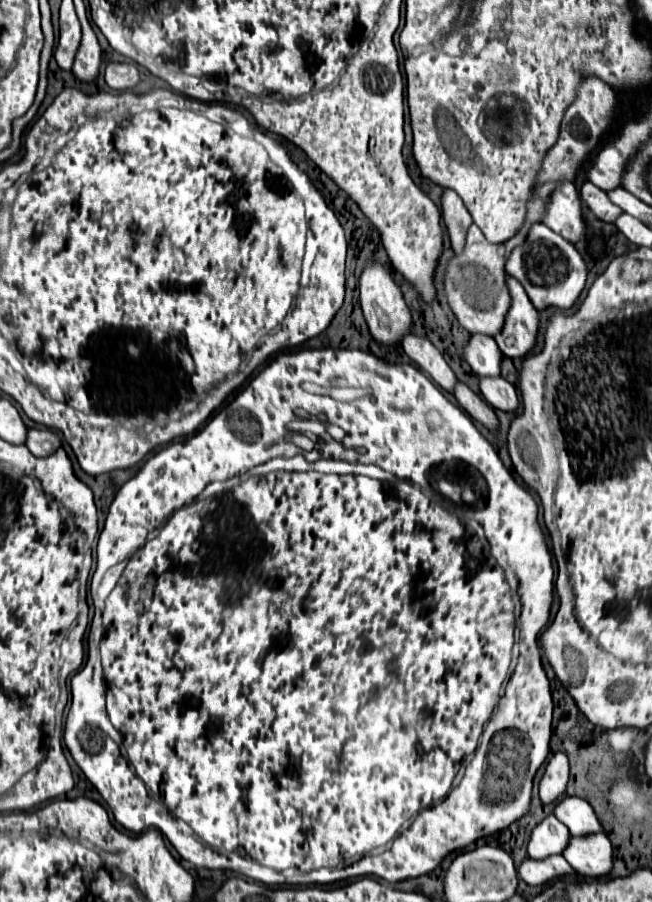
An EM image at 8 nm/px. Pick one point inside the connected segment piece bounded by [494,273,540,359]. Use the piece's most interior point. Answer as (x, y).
(517, 337)

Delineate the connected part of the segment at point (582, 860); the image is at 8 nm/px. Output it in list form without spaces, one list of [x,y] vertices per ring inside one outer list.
[[[604,833],[570,837],[562,855],[584,877],[602,877],[612,869],[612,845]]]

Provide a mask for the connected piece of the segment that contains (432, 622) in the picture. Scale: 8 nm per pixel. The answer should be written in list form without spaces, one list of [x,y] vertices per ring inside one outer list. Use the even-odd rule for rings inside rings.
[[[327,347],[327,348],[321,348],[321,349],[304,349],[304,350],[302,350],[302,351],[298,351],[298,353],[280,353],[280,355],[278,355],[278,357],[276,357],[276,359],[274,359],[274,361],[272,361],[272,363],[270,363],[270,365],[266,365],[266,369],[264,369],[264,371],[260,371],[260,373],[258,373],[258,375],[256,375],[256,377],[254,377],[254,379],[252,379],[252,381],[250,381],[250,383],[248,383],[248,385],[246,385],[246,387],[244,387],[244,389],[242,389],[242,391],[240,391],[240,393],[238,393],[238,395],[236,395],[236,399],[234,399],[234,401],[232,401],[232,403],[228,403],[228,405],[226,405],[226,407],[222,407],[222,409],[220,409],[220,411],[218,411],[218,413],[216,413],[216,415],[214,415],[214,417],[212,417],[212,419],[210,419],[210,423],[206,423],[206,425],[204,425],[204,427],[202,427],[202,429],[200,429],[200,431],[198,431],[198,433],[194,433],[194,435],[192,435],[192,437],[188,437],[188,439],[182,439],[182,441],[176,441],[176,443],[172,443],[172,445],[168,445],[168,447],[164,447],[164,449],[160,449],[160,451],[158,451],[158,453],[154,453],[154,455],[152,455],[152,457],[150,457],[150,459],[148,459],[148,461],[146,461],[146,463],[144,463],[144,465],[142,465],[142,469],[140,469],[140,471],[138,471],[138,473],[136,473],[136,475],[134,475],[134,477],[132,477],[132,479],[130,479],[130,481],[126,481],[126,483],[124,483],[124,485],[122,485],[122,487],[120,487],[120,491],[118,491],[118,493],[116,493],[116,497],[114,497],[114,501],[112,501],[112,505],[110,505],[110,509],[108,509],[108,517],[106,517],[106,525],[104,525],[104,529],[102,529],[102,533],[100,533],[100,539],[98,539],[98,547],[96,547],[96,571],[94,571],[94,577],[92,577],[92,591],[94,591],[94,589],[98,589],[98,585],[100,585],[100,579],[102,579],[102,575],[104,575],[104,573],[106,573],[106,571],[108,571],[108,569],[110,569],[110,567],[114,567],[114,565],[116,565],[116,563],[120,563],[120,561],[126,561],[126,559],[130,559],[130,557],[132,557],[132,555],[134,555],[134,559],[136,559],[136,561],[132,561],[132,559],[130,559],[130,561],[128,561],[128,567],[126,567],[126,571],[124,571],[124,575],[122,575],[122,577],[120,577],[120,581],[118,581],[118,583],[116,583],[116,587],[114,587],[114,591],[112,591],[112,593],[110,593],[110,595],[108,595],[108,599],[106,599],[106,609],[104,609],[104,613],[102,613],[102,617],[101,617],[101,615],[95,615],[95,616],[94,616],[94,618],[93,618],[93,620],[92,620],[92,623],[91,623],[91,627],[90,627],[90,631],[89,631],[89,637],[88,637],[88,659],[86,659],[86,664],[85,664],[85,665],[84,665],[84,667],[82,667],[82,669],[80,669],[80,671],[78,671],[78,673],[76,673],[76,675],[74,675],[74,677],[72,677],[72,681],[70,681],[70,691],[72,691],[72,707],[70,707],[70,711],[68,711],[68,717],[66,717],[66,729],[64,729],[64,743],[66,743],[66,747],[68,747],[68,751],[70,751],[70,753],[72,753],[72,757],[74,757],[74,761],[76,761],[76,763],[78,763],[78,767],[80,767],[80,769],[82,769],[82,771],[84,771],[84,775],[86,775],[86,777],[88,777],[88,781],[90,781],[90,783],[92,783],[92,785],[94,785],[94,787],[96,787],[96,789],[98,789],[98,793],[100,793],[100,795],[102,795],[102,799],[104,799],[104,801],[106,801],[106,803],[108,803],[108,807],[110,807],[110,809],[112,809],[112,813],[114,813],[114,819],[116,819],[116,821],[118,821],[118,823],[120,823],[120,825],[122,825],[122,827],[124,827],[124,829],[128,829],[128,831],[132,831],[132,833],[140,833],[140,831],[142,831],[142,829],[148,829],[148,827],[154,827],[154,829],[160,829],[160,831],[162,831],[162,833],[164,833],[164,835],[166,835],[166,839],[168,839],[168,841],[170,841],[170,843],[172,843],[172,847],[174,847],[174,849],[176,849],[176,851],[178,851],[178,853],[180,853],[180,857],[182,857],[182,859],[186,859],[186,861],[190,861],[190,863],[192,863],[192,865],[194,865],[194,867],[196,867],[196,868],[204,868],[204,869],[222,869],[222,870],[228,870],[228,869],[229,869],[229,870],[231,870],[231,871],[234,871],[234,872],[236,872],[236,871],[237,871],[237,873],[238,873],[238,874],[240,874],[240,875],[241,875],[241,876],[245,876],[245,877],[246,877],[246,878],[248,878],[248,879],[253,879],[253,880],[254,880],[254,881],[260,881],[260,883],[266,883],[266,885],[280,885],[280,884],[282,884],[282,885],[293,885],[293,886],[308,886],[308,885],[321,885],[321,884],[319,884],[319,883],[322,883],[322,885],[324,885],[324,883],[334,883],[334,881],[342,881],[342,879],[352,879],[352,877],[364,877],[364,875],[372,875],[372,877],[380,877],[380,879],[384,879],[384,881],[388,881],[388,883],[396,883],[396,881],[404,881],[404,879],[410,879],[410,877],[420,877],[420,875],[426,875],[426,873],[430,873],[430,871],[434,871],[434,869],[436,869],[436,867],[438,867],[438,865],[440,865],[440,861],[442,861],[442,859],[444,859],[444,857],[446,857],[446,855],[448,855],[448,853],[450,853],[450,851],[454,851],[454,849],[460,849],[460,847],[464,847],[464,845],[468,845],[468,843],[472,843],[472,841],[476,841],[476,839],[480,839],[480,837],[484,837],[484,835],[492,835],[492,833],[496,833],[496,831],[502,831],[502,829],[506,829],[506,827],[508,827],[508,825],[510,825],[510,823],[512,823],[512,821],[516,821],[516,819],[520,819],[520,817],[522,817],[522,815],[526,815],[526,811],[528,811],[528,801],[530,801],[530,791],[532,791],[532,779],[534,779],[534,775],[536,775],[536,771],[538,771],[538,767],[540,767],[540,765],[542,765],[542,763],[544,763],[544,759],[546,759],[546,757],[548,757],[548,743],[550,743],[550,735],[552,735],[552,709],[554,709],[554,703],[552,703],[552,693],[550,693],[550,681],[548,681],[548,677],[546,677],[546,673],[544,673],[544,669],[540,669],[540,667],[538,667],[538,659],[520,659],[520,663],[518,663],[518,667],[516,667],[516,669],[514,669],[514,673],[512,673],[512,677],[510,677],[510,681],[508,681],[508,685],[506,685],[506,693],[504,693],[504,697],[502,697],[502,699],[500,699],[500,687],[502,687],[502,683],[504,683],[504,679],[506,679],[506,675],[508,675],[508,667],[510,667],[510,659],[512,659],[512,645],[514,645],[514,623],[516,623],[516,617],[514,617],[514,601],[512,601],[512,595],[510,595],[510,587],[508,587],[508,583],[506,583],[506,575],[504,575],[504,572],[505,572],[505,574],[513,574],[513,575],[515,575],[515,576],[516,576],[516,577],[518,577],[518,579],[520,579],[520,587],[518,587],[518,595],[520,595],[520,601],[522,601],[522,615],[520,615],[520,657],[540,657],[540,655],[542,655],[542,653],[540,653],[540,647],[538,647],[538,635],[540,635],[540,631],[542,631],[542,629],[544,629],[544,627],[546,627],[546,623],[548,623],[548,617],[550,617],[550,603],[552,603],[552,589],[554,589],[554,587],[552,587],[552,577],[554,577],[554,571],[552,571],[552,555],[550,555],[550,551],[548,551],[548,545],[546,545],[546,537],[544,537],[544,533],[542,533],[542,529],[540,529],[540,525],[538,525],[538,508],[539,508],[539,507],[538,507],[538,503],[537,503],[537,501],[536,501],[536,498],[535,498],[535,497],[534,497],[534,495],[533,495],[533,494],[532,494],[532,493],[530,493],[530,492],[531,492],[531,491],[530,491],[530,490],[529,490],[529,489],[528,489],[528,488],[526,488],[526,487],[522,487],[522,485],[520,485],[520,484],[519,484],[519,483],[518,483],[518,482],[516,482],[516,479],[514,479],[514,477],[512,477],[512,473],[510,473],[510,471],[508,471],[508,469],[506,469],[506,467],[504,467],[504,463],[502,463],[502,461],[500,461],[500,457],[498,457],[498,453],[496,453],[496,451],[494,451],[494,447],[492,447],[492,445],[490,445],[490,443],[488,443],[488,441],[486,441],[486,439],[484,439],[484,435],[482,435],[482,433],[480,433],[480,431],[478,431],[478,429],[476,429],[476,425],[474,425],[474,423],[472,423],[472,419],[470,419],[470,417],[468,417],[468,415],[466,415],[466,413],[464,413],[464,411],[460,411],[460,407],[456,407],[456,405],[452,405],[452,403],[450,403],[450,401],[448,401],[448,399],[446,399],[446,397],[444,397],[444,395],[442,395],[442,393],[440,393],[440,391],[438,391],[438,387],[436,387],[436,385],[434,385],[434,383],[432,383],[432,381],[430,381],[430,379],[428,379],[428,377],[426,377],[426,375],[424,375],[424,373],[422,373],[422,371],[420,371],[420,369],[416,369],[416,367],[414,367],[414,365],[388,365],[388,363],[382,363],[382,361],[380,361],[380,359],[376,359],[376,357],[374,357],[374,355],[370,355],[370,353],[364,353],[364,351],[358,351],[358,349],[351,349],[351,348],[345,348],[345,349],[342,349],[342,348],[340,348],[340,349],[333,349],[333,348],[330,348],[330,347]],[[308,385],[318,385],[318,387],[319,387],[319,393],[310,393],[310,391],[306,391],[306,389],[308,389]],[[294,409],[304,409],[304,411],[306,411],[306,413],[310,413],[310,419],[314,419],[314,417],[316,417],[316,415],[322,415],[322,417],[324,417],[324,419],[326,419],[326,421],[328,421],[328,423],[332,423],[332,425],[338,425],[338,427],[342,427],[342,429],[344,429],[344,431],[346,431],[346,435],[344,435],[344,439],[342,439],[342,444],[341,444],[341,443],[340,443],[340,442],[337,442],[337,441],[335,441],[335,440],[330,440],[330,441],[323,441],[323,442],[319,442],[319,441],[318,441],[318,442],[316,442],[316,443],[315,443],[315,448],[314,448],[314,450],[316,450],[316,451],[317,451],[317,452],[318,452],[318,453],[319,453],[319,455],[321,455],[321,456],[322,456],[322,457],[325,457],[325,458],[333,458],[333,459],[335,459],[335,458],[337,458],[337,456],[338,456],[338,455],[340,455],[340,454],[342,454],[342,452],[344,452],[344,447],[350,447],[350,451],[354,451],[354,453],[356,453],[356,461],[360,461],[360,463],[374,463],[374,465],[360,465],[360,463],[349,463],[349,462],[346,462],[346,461],[335,461],[335,460],[326,460],[326,459],[321,459],[321,460],[319,460],[319,461],[317,461],[317,462],[315,462],[315,463],[313,463],[313,464],[312,464],[312,469],[308,469],[308,471],[284,471],[284,469],[278,469],[278,471],[266,471],[266,473],[258,473],[258,467],[260,467],[260,465],[266,465],[266,463],[268,463],[268,461],[270,461],[270,459],[274,459],[274,457],[294,457],[294,456],[295,456],[295,455],[298,455],[298,453],[302,453],[302,455],[304,455],[304,457],[306,457],[306,459],[310,459],[310,457],[308,457],[308,453],[306,453],[306,451],[303,451],[303,450],[302,450],[302,449],[300,449],[300,447],[294,447],[294,445],[292,445],[292,443],[288,443],[288,441],[286,441],[286,439],[284,439],[284,435],[286,435],[286,425],[288,425],[288,423],[290,423],[290,421],[292,421],[292,419],[298,419],[298,417],[296,417],[296,413],[294,413]],[[432,409],[434,409],[434,411],[440,411],[440,417],[442,417],[442,423],[440,423],[440,427],[436,427],[436,429],[434,429],[434,427],[430,427],[430,425],[428,425],[428,417],[426,417],[426,415],[428,415],[428,413],[430,413],[430,411],[432,411]],[[380,467],[382,467],[382,469],[386,469],[386,471],[390,471],[390,473],[394,473],[394,475],[396,475],[396,477],[400,477],[400,479],[408,479],[408,481],[388,481],[388,479],[390,479],[390,477],[392,477],[392,475],[390,475],[390,473],[386,473],[386,471],[382,471],[382,469],[380,469]],[[430,471],[444,471],[444,475],[448,475],[448,477],[446,477],[446,479],[448,479],[448,481],[454,481],[454,483],[460,483],[460,485],[464,485],[464,489],[466,489],[466,487],[468,487],[468,489],[470,489],[470,491],[472,491],[472,493],[474,493],[474,497],[476,497],[476,499],[474,499],[474,501],[472,501],[472,503],[470,503],[470,505],[456,505],[456,503],[452,503],[452,501],[450,501],[450,499],[446,499],[446,497],[444,497],[444,495],[442,495],[442,493],[440,493],[440,491],[436,491],[436,489],[432,489],[432,485],[430,485],[430,479],[428,479],[428,475],[430,475]],[[458,507],[460,507],[460,511],[462,511],[462,513],[464,513],[464,515],[468,515],[468,518],[469,518],[469,519],[467,519],[467,527],[466,527],[466,525],[464,525],[464,523],[462,523],[462,521],[460,521],[460,519],[458,519],[458,517],[457,517],[457,516],[456,516],[456,515],[455,515],[455,514],[454,514],[454,513],[458,513]],[[156,527],[160,527],[160,533],[158,533],[158,537],[154,537],[154,539],[152,539],[152,541],[146,541],[146,535],[148,535],[148,533],[150,533],[150,531],[152,531],[152,529],[156,529]],[[476,536],[484,536],[484,537],[485,537],[485,538],[486,538],[486,539],[487,539],[487,541],[488,541],[488,543],[489,543],[489,547],[490,547],[490,550],[489,550],[489,551],[490,551],[490,555],[488,555],[488,557],[486,557],[486,549],[484,549],[484,543],[482,543],[482,541],[480,541],[480,539],[478,539],[478,537],[476,537]],[[112,725],[114,725],[114,727],[116,727],[116,729],[118,729],[118,733],[120,733],[120,735],[122,735],[122,745],[124,745],[124,749],[126,749],[126,753],[128,753],[128,759],[130,759],[130,763],[132,763],[132,765],[134,765],[134,769],[138,769],[138,777],[140,777],[140,779],[138,779],[138,777],[136,777],[136,775],[134,775],[134,773],[132,773],[132,771],[130,771],[130,765],[128,765],[128,761],[126,761],[126,759],[124,759],[124,757],[122,757],[122,753],[120,753],[120,749],[118,749],[118,745],[116,745],[116,743],[114,743],[114,741],[112,741],[112,737],[110,737],[110,733],[108,733],[108,731],[112,731]],[[504,729],[516,729],[516,731],[520,731],[520,733],[524,733],[524,735],[528,735],[528,741],[530,741],[530,755],[528,755],[528,767],[526,767],[526,779],[502,779],[502,781],[500,781],[500,779],[498,779],[498,763],[496,763],[496,765],[494,765],[494,749],[492,749],[492,747],[494,747],[494,745],[492,745],[492,743],[494,743],[494,741],[492,741],[492,739],[494,739],[494,733],[498,733],[498,731],[504,731]],[[480,733],[482,733],[482,743],[480,743],[480,747],[478,747],[478,751],[476,751],[476,757],[474,757],[474,759],[472,759],[472,761],[470,761],[470,763],[468,763],[468,765],[465,765],[465,764],[464,764],[464,763],[462,763],[462,759],[464,759],[464,757],[466,757],[466,755],[470,755],[470,753],[472,753],[472,751],[474,751],[474,749],[476,749],[476,745],[478,745],[478,737],[480,737]],[[146,787],[148,787],[148,789],[150,789],[150,791],[152,791],[152,795],[154,795],[154,797],[156,797],[156,799],[158,799],[158,801],[160,801],[160,803],[162,803],[162,811],[156,811],[156,799],[152,799],[152,797],[150,797],[150,793],[148,793],[148,789],[146,789]]]

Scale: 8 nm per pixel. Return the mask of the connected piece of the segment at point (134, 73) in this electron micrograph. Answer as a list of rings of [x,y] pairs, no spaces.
[[[108,63],[106,71],[104,71],[104,79],[108,83],[110,89],[114,91],[124,91],[124,89],[132,89],[140,75],[134,63]]]

